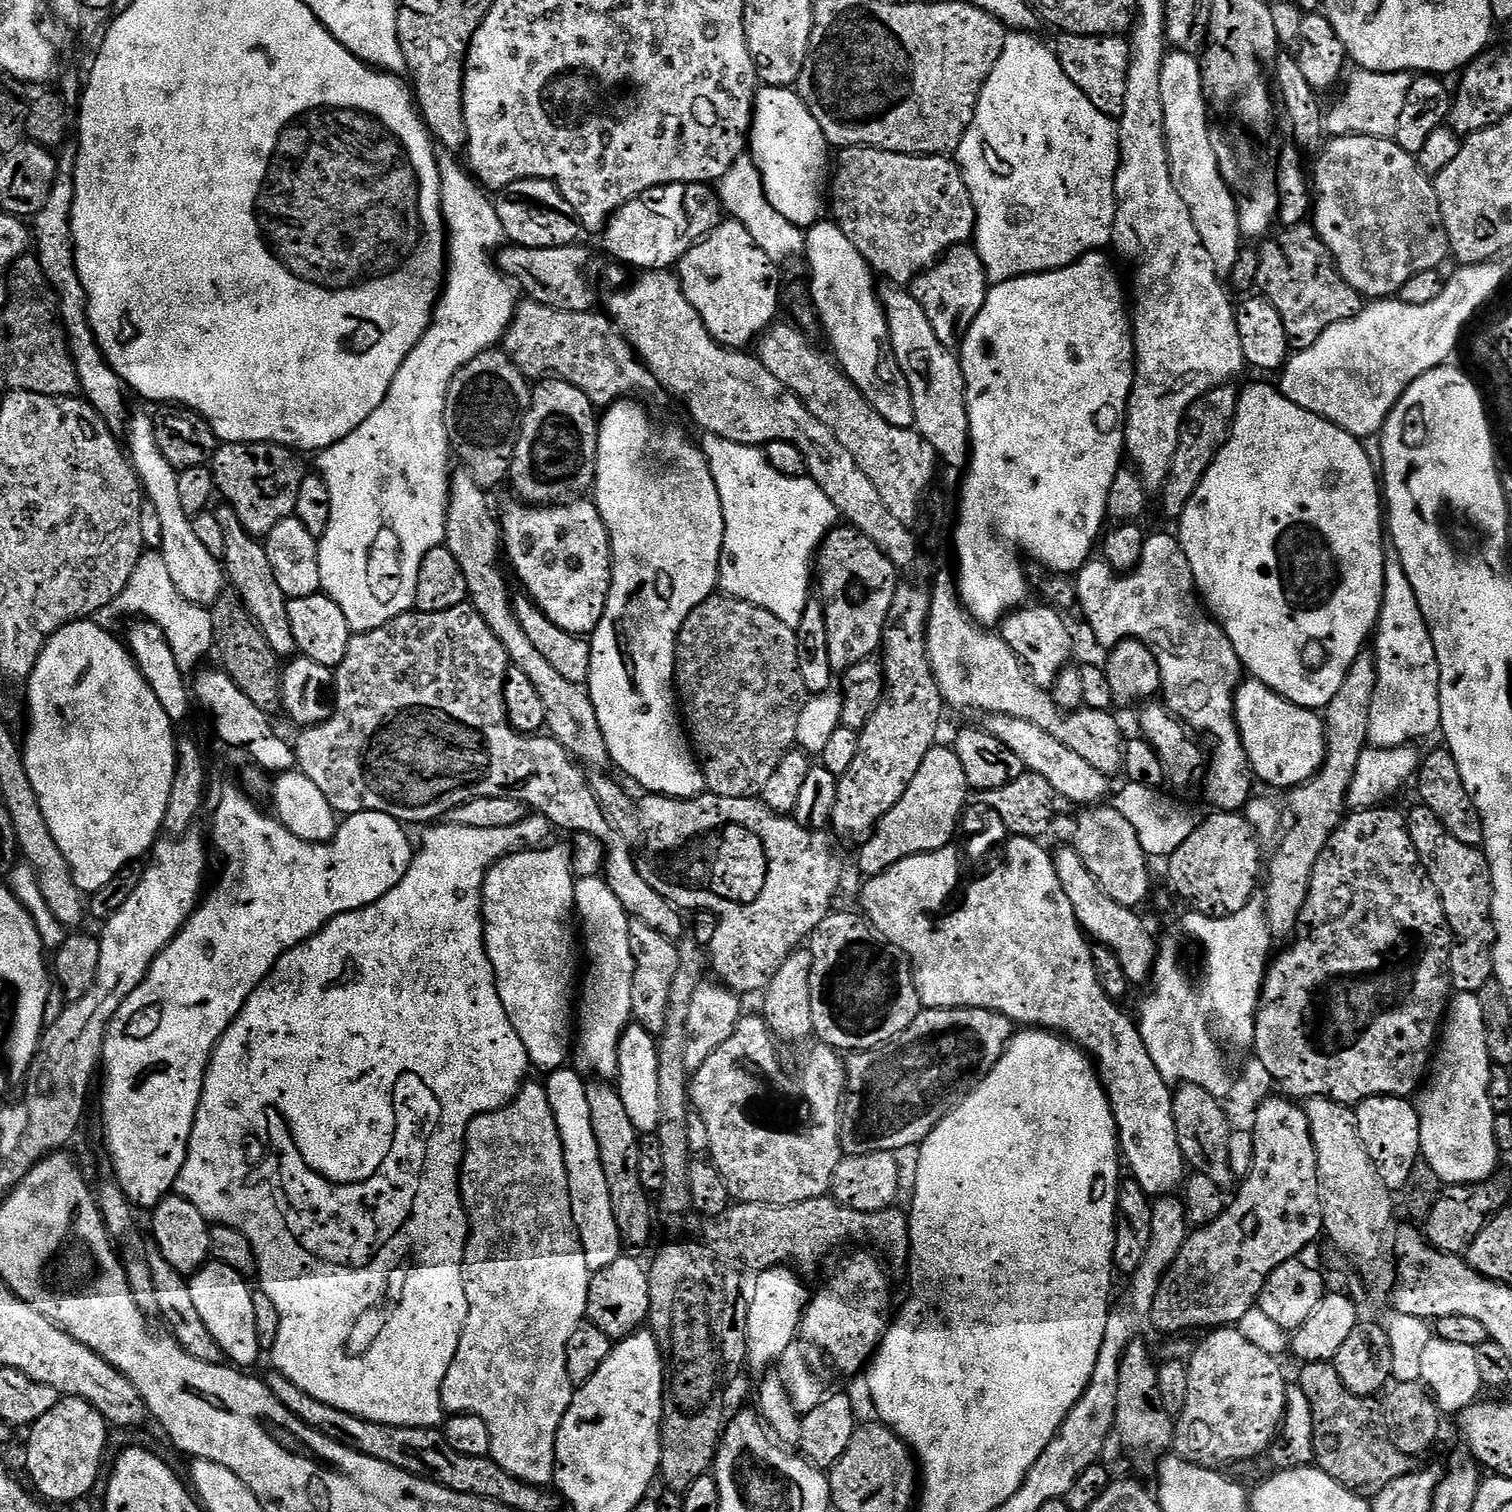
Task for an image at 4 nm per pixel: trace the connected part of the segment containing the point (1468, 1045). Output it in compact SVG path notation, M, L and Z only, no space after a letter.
M1456 992L1449 999L1442 1021L1442 1035L1434 1052L1434 1064L1440 1069L1431 1073L1430 1079L1419 1093L1420 1100L1415 1101L1416 1113L1420 1119L1420 1151L1423 1163L1428 1164L1445 1185L1482 1184L1493 1179L1497 1175L1496 1163L1502 1160L1502 1153L1494 1138L1494 1122L1498 1114L1490 1106L1488 1097L1490 1070L1494 1065L1486 1050L1486 1022L1482 1018L1482 1002L1477 993Z

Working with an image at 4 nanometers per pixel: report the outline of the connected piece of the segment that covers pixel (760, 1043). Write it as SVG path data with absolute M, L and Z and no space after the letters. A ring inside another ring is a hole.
M741 1015L734 1034L730 1034L730 1038L726 1038L726 1042L722 1042L722 1046L718 1046L718 1050L714 1050L714 1054L710 1054L710 1058L706 1058L706 1062L702 1062L699 1070L691 1073L690 1076L690 1104L695 1112L702 1116L702 1120L706 1122L707 1133L710 1134L708 1148L710 1159L728 1184L729 1197L741 1204L797 1204L798 1202L806 1202L810 1198L827 1196L832 1186L834 1170L838 1170L838 1162L842 1158L840 1103L843 1102L844 1096L846 1097L848 1074L841 1053L835 1048L816 1046L816 1049L805 1058L804 1065L797 1070L796 1076L791 1076L784 1069L784 1064L780 1061L779 1054L776 1053L775 1043L777 1044L777 1041L768 1029L768 1024L763 1015Z

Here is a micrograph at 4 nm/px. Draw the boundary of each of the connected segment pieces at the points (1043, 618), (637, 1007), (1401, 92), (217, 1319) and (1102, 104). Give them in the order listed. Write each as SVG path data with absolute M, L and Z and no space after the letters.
M1021 606L1006 616L999 625L999 635L1012 647L1012 653L1020 659L1021 664L1030 673L1030 679L1040 688L1051 689L1056 675L1069 667L1072 656L1072 636L1064 625L1059 611L1051 606Z
M632 920L630 923L630 950L636 959L634 986L632 987L632 1019L648 1033L659 1037L666 1026L666 1010L670 998L670 986L678 970L678 947L667 940L658 930L650 930L646 922Z
M1356 68L1353 76L1347 77L1343 85L1344 97L1324 113L1324 132L1334 136L1386 136L1395 137L1398 118L1402 115L1402 105L1406 94L1410 94L1413 77L1406 72L1375 72Z
M209 1262L188 1280L190 1286L190 1299L194 1301L194 1307L198 1310L198 1315L202 1317L202 1323L206 1330L214 1337L214 1342L224 1351L225 1357L229 1361L233 1360L235 1367L240 1370L252 1370L260 1360L262 1349L258 1342L258 1326L254 1323L254 1298L253 1289L248 1288L249 1281L243 1276L239 1276L230 1266L222 1266L215 1262Z
M1069 36L1059 37L1054 51L1066 78L1098 106L1102 114L1118 118L1124 109L1124 91L1128 89L1128 64L1132 60L1132 45L1124 36Z

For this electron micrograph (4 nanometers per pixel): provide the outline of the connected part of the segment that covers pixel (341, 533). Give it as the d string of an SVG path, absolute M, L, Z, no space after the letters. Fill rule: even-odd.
M445 151L436 157L440 171L440 209L446 229L446 283L436 301L432 323L414 350L410 350L398 374L394 374L382 406L378 406L378 410L358 426L358 430L323 449L318 456L318 474L326 482L326 490L330 490L330 522L318 537L321 547L318 554L318 570L322 574L320 586L323 595L338 602L353 633L369 632L404 612L413 611L422 558L444 544L450 483L450 445L444 411L450 382L462 366L503 341L512 324L512 315L516 313L518 285L494 263L494 254L499 253L506 240L495 203L456 160L459 159L453 153ZM407 536L412 536L416 543L413 552L408 552Z

